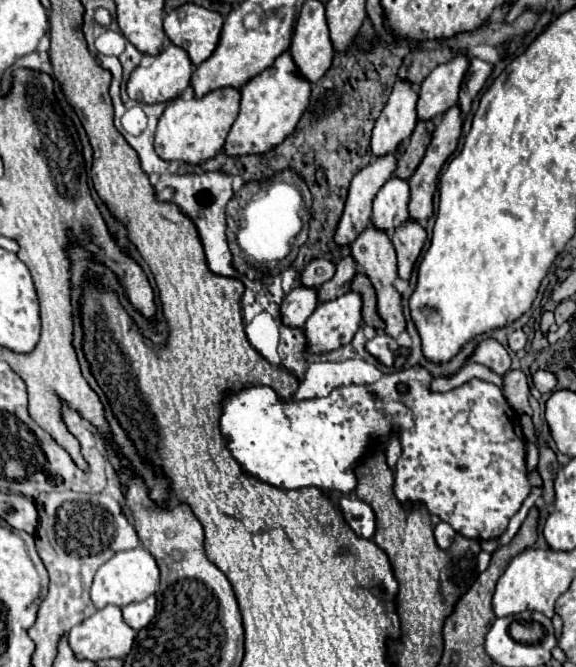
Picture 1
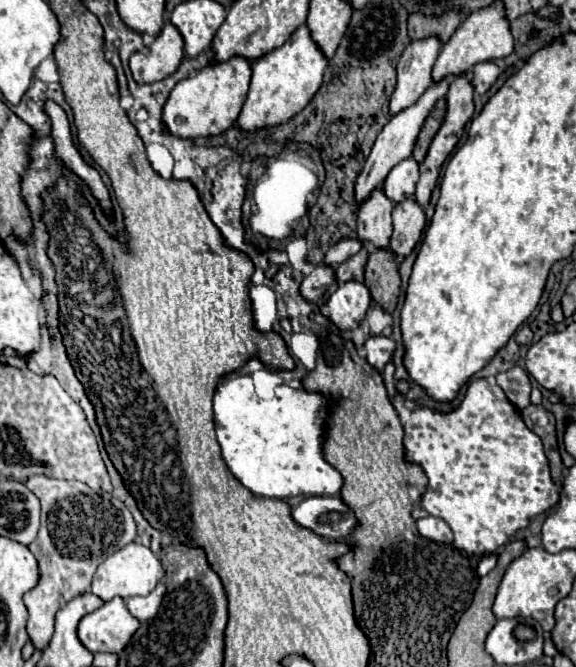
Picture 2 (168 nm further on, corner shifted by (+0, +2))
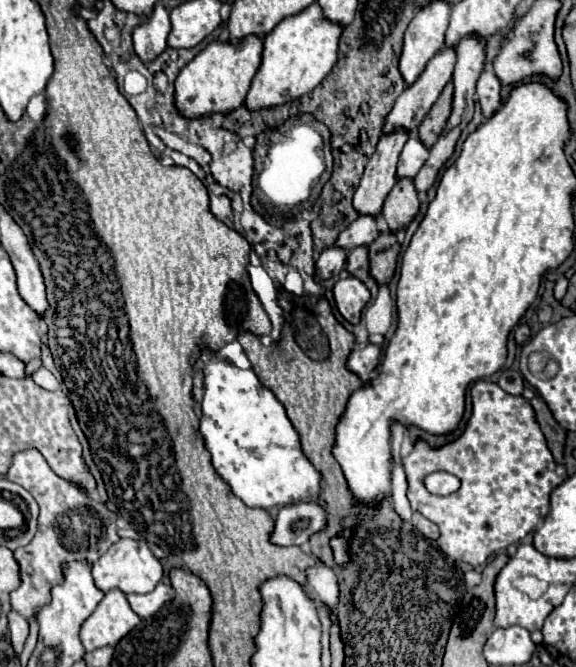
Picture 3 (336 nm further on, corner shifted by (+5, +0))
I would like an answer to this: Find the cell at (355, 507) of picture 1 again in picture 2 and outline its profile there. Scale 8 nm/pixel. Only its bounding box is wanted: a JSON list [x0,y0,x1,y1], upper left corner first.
[293,496,357,540]

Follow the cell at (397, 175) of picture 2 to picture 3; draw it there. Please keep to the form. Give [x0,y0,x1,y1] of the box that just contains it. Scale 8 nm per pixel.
[398,138,430,178]

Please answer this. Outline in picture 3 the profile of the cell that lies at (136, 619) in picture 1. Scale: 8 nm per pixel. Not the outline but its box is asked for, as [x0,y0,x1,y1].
[128,582,174,618]

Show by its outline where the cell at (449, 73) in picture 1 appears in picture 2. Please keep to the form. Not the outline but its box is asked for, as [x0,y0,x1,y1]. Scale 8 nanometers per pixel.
[433,2,513,82]

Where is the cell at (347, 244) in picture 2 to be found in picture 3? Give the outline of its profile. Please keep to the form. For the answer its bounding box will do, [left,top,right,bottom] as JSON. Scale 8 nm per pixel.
[336,214,378,250]

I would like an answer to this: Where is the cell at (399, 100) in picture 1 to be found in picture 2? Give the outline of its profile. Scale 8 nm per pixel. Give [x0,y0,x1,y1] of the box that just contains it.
[389,38,441,116]

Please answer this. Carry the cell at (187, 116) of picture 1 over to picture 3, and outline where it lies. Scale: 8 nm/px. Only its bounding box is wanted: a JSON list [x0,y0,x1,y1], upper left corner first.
[176,34,262,118]

